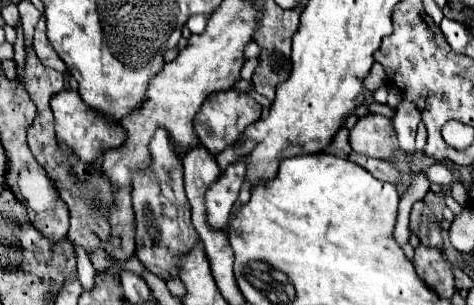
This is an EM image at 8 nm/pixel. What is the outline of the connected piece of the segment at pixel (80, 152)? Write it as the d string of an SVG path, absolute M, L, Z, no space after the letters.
M62 90L56 96L52 96L50 104L52 104L54 118L56 118L56 138L58 138L58 142L66 144L80 160L84 160L84 164L92 164L106 150L118 148L120 144L124 144L126 132L122 130L122 126L114 124L108 118L100 116L98 112L90 110L82 102L82 98L78 96L78 92L74 92L74 90Z

